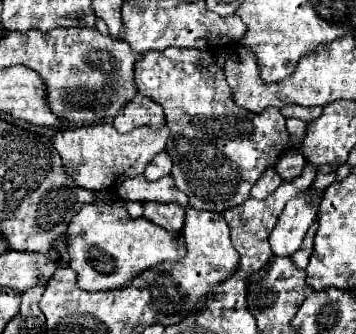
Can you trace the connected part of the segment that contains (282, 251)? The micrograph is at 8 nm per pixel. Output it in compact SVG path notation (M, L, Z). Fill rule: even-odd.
M330 166L320 168L312 186L284 206L282 214L278 216L278 224L270 236L270 246L276 256L292 256L300 248L306 230L316 220L316 206L312 204L312 200L316 196L322 196L322 192L334 180L336 180L336 170L332 170Z

